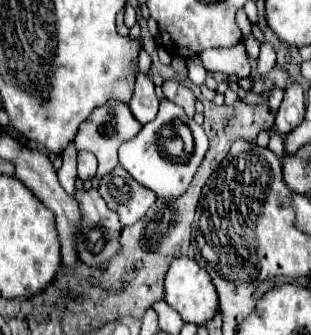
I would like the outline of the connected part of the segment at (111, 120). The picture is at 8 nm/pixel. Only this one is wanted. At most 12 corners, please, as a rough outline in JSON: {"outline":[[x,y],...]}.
{"outline":[[129,105],[97,107],[75,137],[75,149],[91,151],[97,177],[119,165],[117,149],[141,123]]}

